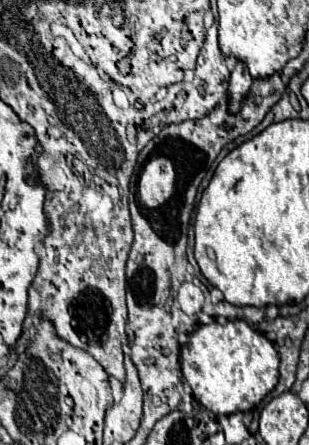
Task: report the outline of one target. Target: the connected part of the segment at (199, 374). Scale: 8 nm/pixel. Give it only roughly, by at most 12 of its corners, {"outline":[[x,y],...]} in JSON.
{"outline":[[247,321],[199,325],[181,371],[205,409],[253,409],[279,381]]}

